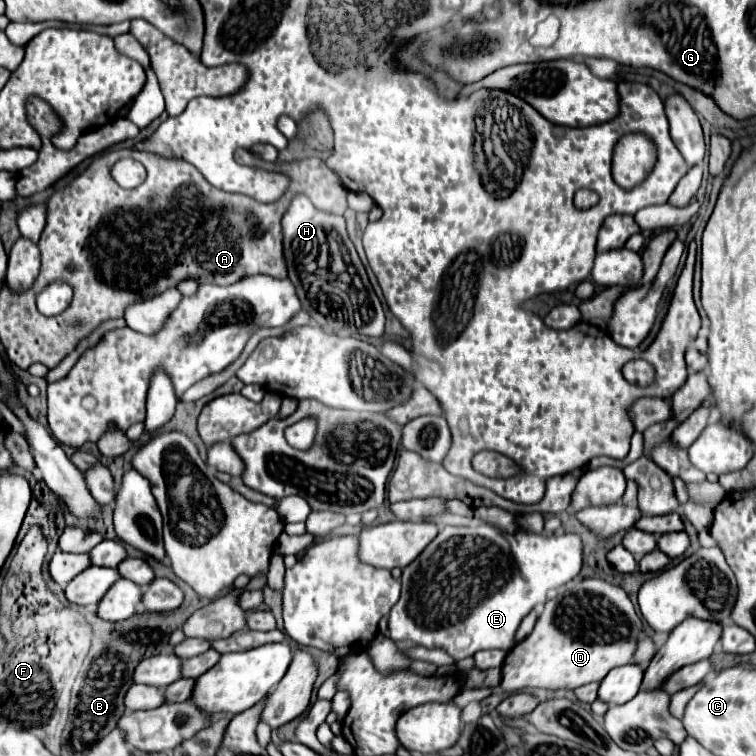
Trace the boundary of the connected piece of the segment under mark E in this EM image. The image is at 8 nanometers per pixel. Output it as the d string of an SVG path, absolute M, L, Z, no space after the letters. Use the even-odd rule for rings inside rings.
M489 523L471 527L443 527L439 535L425 547L425 551L403 569L401 599L391 609L389 635L395 641L411 641L427 649L445 649L457 661L473 657L481 649L509 651L515 647L515 633L521 619L533 607L547 601L547 591L553 591L559 585L571 581L581 571L581 553L581 539L569 533L541 537L519 531L517 535L511 535L509 543L503 531ZM513 545L521 545L517 555Z

